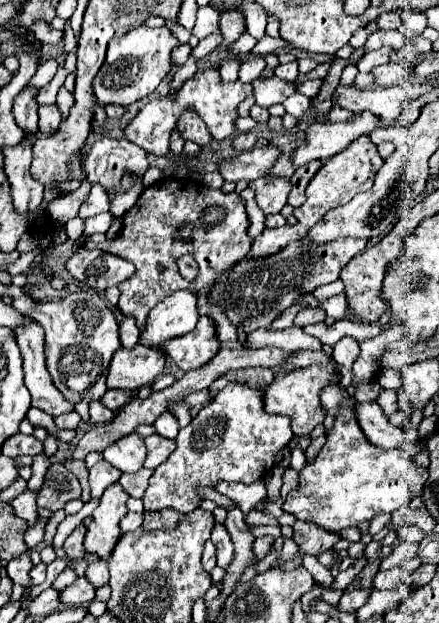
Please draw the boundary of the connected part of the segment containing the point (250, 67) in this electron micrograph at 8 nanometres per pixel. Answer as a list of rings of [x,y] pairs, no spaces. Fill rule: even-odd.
[[[259,56],[257,58],[249,58],[249,60],[243,60],[241,70],[239,70],[239,80],[241,82],[253,82],[263,72],[263,68],[265,68],[265,60],[259,58]]]

